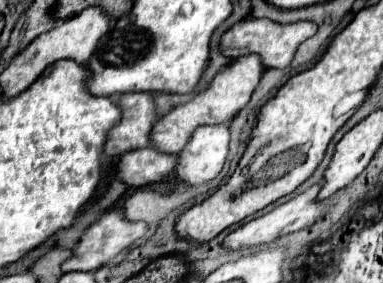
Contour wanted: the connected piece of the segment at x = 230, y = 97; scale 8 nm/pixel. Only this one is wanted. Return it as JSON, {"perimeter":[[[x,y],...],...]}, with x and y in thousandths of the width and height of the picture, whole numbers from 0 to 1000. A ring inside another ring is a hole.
{"perimeter":[[[634,198],[619,212],[603,212],[587,240],[572,247],[572,261],[561,261],[561,276],[551,283],[551,297],[525,318],[514,339],[504,339],[493,360],[457,375],[446,396],[436,396],[431,410],[420,410],[410,424],[410,438],[394,459],[394,509],[426,537],[426,544],[467,544],[467,530],[483,523],[499,466],[509,466],[509,452],[520,445],[561,445],[561,438],[598,438],[614,403],[655,353],[661,318],[671,311],[681,269],[687,269],[692,240],[681,226],[676,198]]]}

